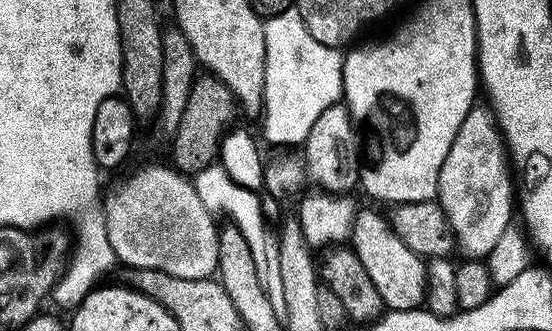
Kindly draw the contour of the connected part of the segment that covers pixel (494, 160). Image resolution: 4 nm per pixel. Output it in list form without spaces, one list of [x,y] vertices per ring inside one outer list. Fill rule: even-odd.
[[[473,104],[466,119],[462,119],[462,127],[458,127],[454,143],[450,143],[450,151],[440,168],[435,196],[452,228],[455,244],[472,259],[487,258],[494,243],[498,243],[513,224],[512,213],[514,217],[514,173],[508,170],[510,157],[504,136],[500,134],[491,108],[481,105]]]

